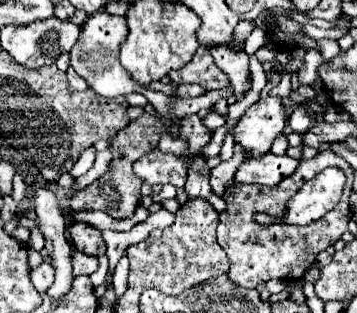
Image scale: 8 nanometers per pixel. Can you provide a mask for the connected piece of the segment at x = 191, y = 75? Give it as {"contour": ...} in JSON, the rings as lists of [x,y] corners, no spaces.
{"contour":[[[198,47],[192,61],[180,71],[170,71],[170,79],[174,83],[198,83],[204,89],[222,89],[228,85],[226,73],[222,73],[206,47]]]}

